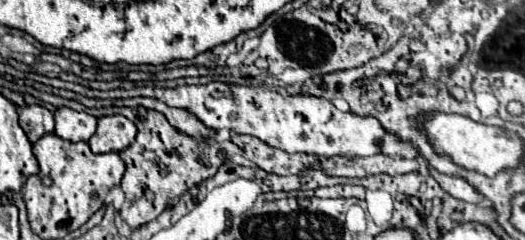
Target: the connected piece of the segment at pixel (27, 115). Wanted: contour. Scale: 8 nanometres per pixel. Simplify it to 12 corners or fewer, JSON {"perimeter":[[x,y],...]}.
{"perimeter":[[27,106],[19,124],[31,142],[53,132],[55,118],[45,106]]}

